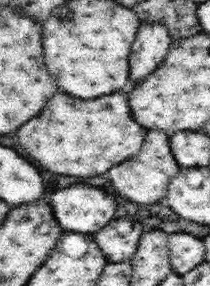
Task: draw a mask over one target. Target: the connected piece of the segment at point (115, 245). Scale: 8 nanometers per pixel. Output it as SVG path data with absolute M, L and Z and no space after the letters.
M117 220L115 222L109 222L103 230L99 230L95 234L95 242L105 252L104 255L107 256L109 262L121 262L125 258L131 260L137 250L141 232L143 232L143 226L141 226L141 222L135 220L133 230L127 236L119 236L117 230L115 230L115 226L117 226Z

